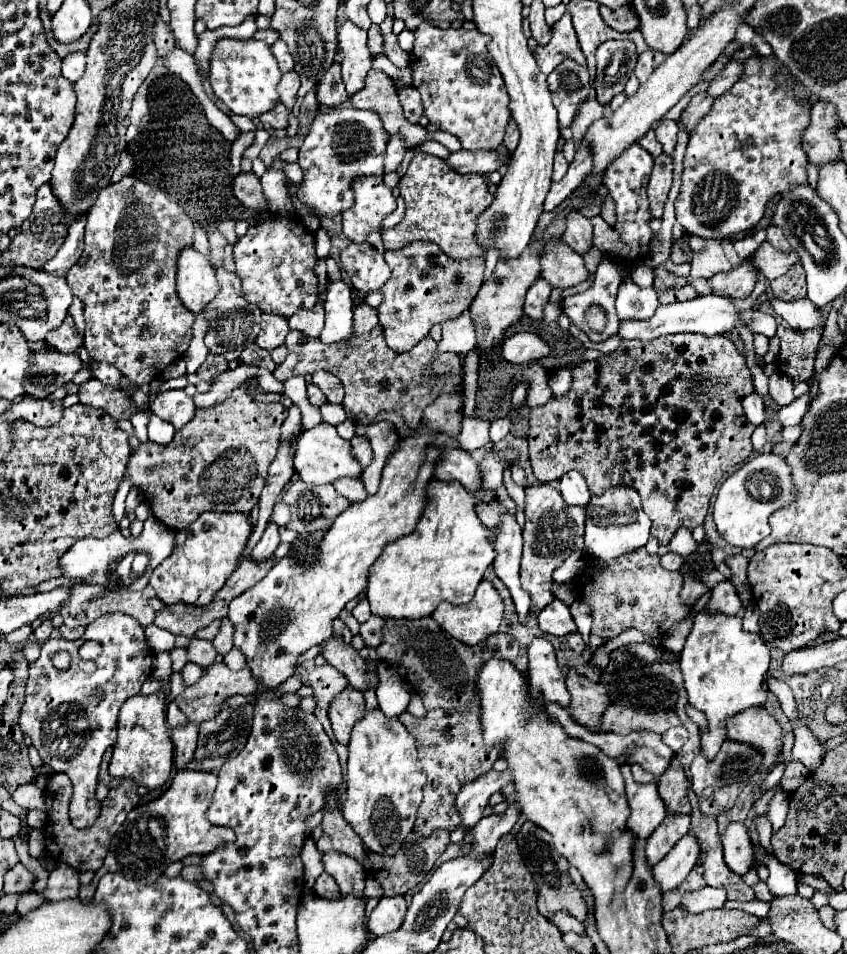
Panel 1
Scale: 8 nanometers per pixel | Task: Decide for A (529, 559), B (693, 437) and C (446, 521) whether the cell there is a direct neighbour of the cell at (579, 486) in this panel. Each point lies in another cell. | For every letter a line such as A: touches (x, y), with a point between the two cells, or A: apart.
A: touches (567, 503)
B: touches (581, 475)
C: apart

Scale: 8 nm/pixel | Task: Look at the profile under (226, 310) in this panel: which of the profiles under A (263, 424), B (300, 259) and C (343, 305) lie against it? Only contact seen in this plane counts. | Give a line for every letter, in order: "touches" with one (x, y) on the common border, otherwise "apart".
A: apart
B: touches (243, 294)
C: apart

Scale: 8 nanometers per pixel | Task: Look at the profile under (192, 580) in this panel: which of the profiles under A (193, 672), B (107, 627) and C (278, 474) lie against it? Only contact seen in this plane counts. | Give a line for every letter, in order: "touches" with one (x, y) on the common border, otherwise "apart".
A: apart
B: apart
C: touches (245, 544)

